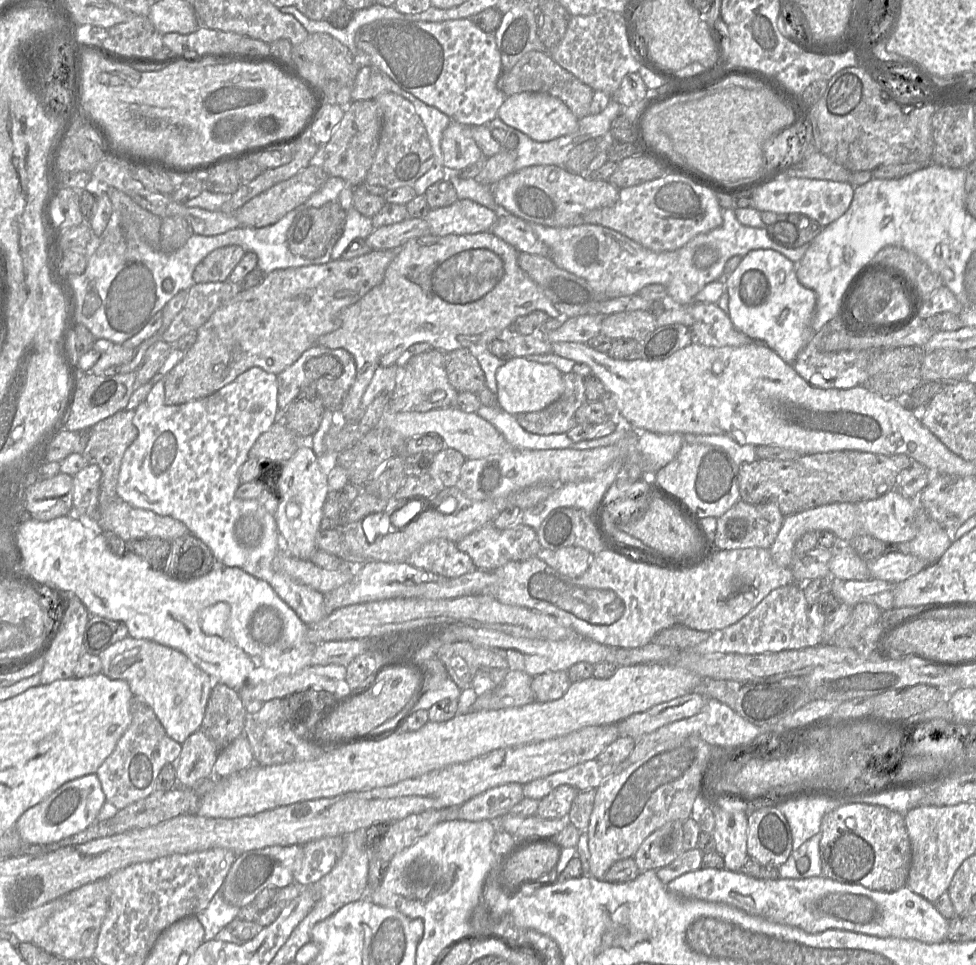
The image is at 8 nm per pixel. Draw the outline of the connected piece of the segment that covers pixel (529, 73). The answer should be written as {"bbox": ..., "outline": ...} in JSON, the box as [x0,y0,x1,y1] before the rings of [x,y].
{"bbox":[497,51,594,119],"outline":[[[539,51],[527,52],[509,72],[502,72],[497,86],[506,96],[521,92],[547,93],[560,99],[578,119],[589,115],[594,94],[592,88],[562,68],[547,53]]]}

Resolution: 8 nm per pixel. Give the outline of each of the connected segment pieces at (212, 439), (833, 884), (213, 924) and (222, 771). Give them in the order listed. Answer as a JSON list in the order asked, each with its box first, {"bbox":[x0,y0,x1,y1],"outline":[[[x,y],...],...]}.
[{"bbox":[117,367,329,625],"outline":[[[252,367],[246,370],[237,376],[231,383],[225,385],[207,397],[178,405],[167,405],[165,403],[164,381],[160,380],[156,382],[146,399],[135,409],[133,423],[138,430],[138,436],[123,455],[117,483],[117,494],[120,499],[134,507],[150,510],[162,516],[171,516],[184,523],[190,533],[200,538],[209,546],[218,563],[222,563],[225,566],[239,567],[252,576],[266,581],[274,589],[278,596],[297,613],[300,619],[306,625],[310,625],[322,620],[329,614],[329,611],[325,606],[324,595],[306,585],[285,578],[272,569],[272,560],[281,550],[281,536],[278,532],[275,516],[267,512],[256,499],[243,500],[238,499],[235,495],[236,490],[240,486],[239,470],[244,462],[249,458],[250,449],[258,437],[269,430],[270,427],[279,420],[277,396],[277,375],[268,373],[259,367]]]},{"bbox":[667,869,949,944],"outline":[[[699,869],[669,882],[667,889],[680,897],[723,903],[753,916],[816,934],[842,930],[877,937],[912,939],[934,944],[947,940],[949,920],[923,897],[904,886],[886,893],[855,884],[843,884],[823,876],[807,879],[762,880],[741,871]]]},{"bbox":[195,890,240,940],"outline":[[[219,890],[208,907],[195,915],[204,928],[204,940],[215,939],[218,932],[237,917],[239,911],[240,908],[224,901]]]},{"bbox":[213,734,255,777],"outline":[[[242,734],[228,746],[219,750],[213,767],[213,775],[227,777],[246,770],[255,763],[248,738]]]}]

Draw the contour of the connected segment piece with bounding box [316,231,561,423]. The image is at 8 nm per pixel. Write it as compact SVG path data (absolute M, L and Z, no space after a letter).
M491 231L468 235L450 234L446 236L436 236L433 234L428 234L410 239L399 249L397 249L394 259L385 271L382 282L371 289L359 301L342 310L339 314L340 326L336 330L320 336L317 340L316 345L330 349L346 350L351 354L355 361L356 378L347 395L345 396L339 410L339 421L342 423L350 423L358 418L358 408L360 406L362 396L367 386L371 382L375 372L380 368L400 363L405 358L407 349L415 343L426 342L431 346L431 348L438 349L442 352L450 352L462 348L487 348L487 345L491 341L505 336L505 334L510 331L510 327L513 322L521 316L528 315L534 311L543 311L548 314L550 318L561 318L560 313L556 310L551 301L518 265L518 253L519 252L513 246L494 235Z

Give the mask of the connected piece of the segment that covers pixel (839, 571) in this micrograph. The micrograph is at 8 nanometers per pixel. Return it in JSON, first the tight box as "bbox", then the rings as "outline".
{"bbox":[829,542,871,581],"outline":[[[837,542],[831,549],[829,574],[833,579],[864,581],[871,578],[868,562],[863,560],[849,542]]]}

